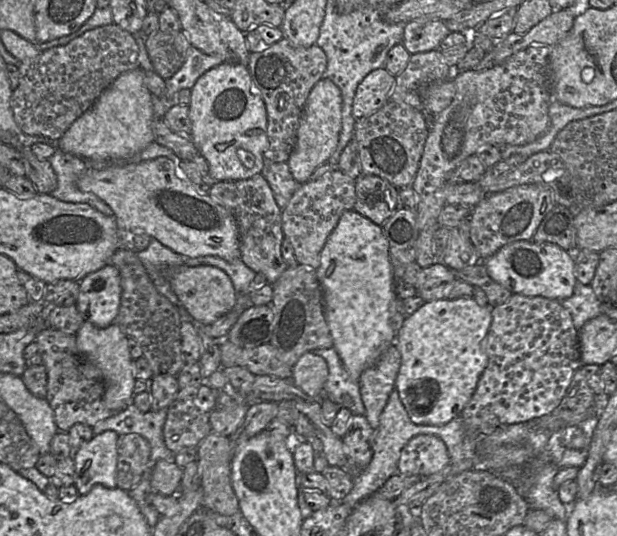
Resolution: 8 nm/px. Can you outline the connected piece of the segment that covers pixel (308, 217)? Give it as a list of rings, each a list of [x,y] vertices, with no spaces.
[[[339,168],[325,173],[315,181],[300,184],[286,207],[282,210],[284,238],[293,246],[299,264],[316,270],[320,265],[320,253],[331,232],[345,211],[354,210],[356,201],[355,179]]]

